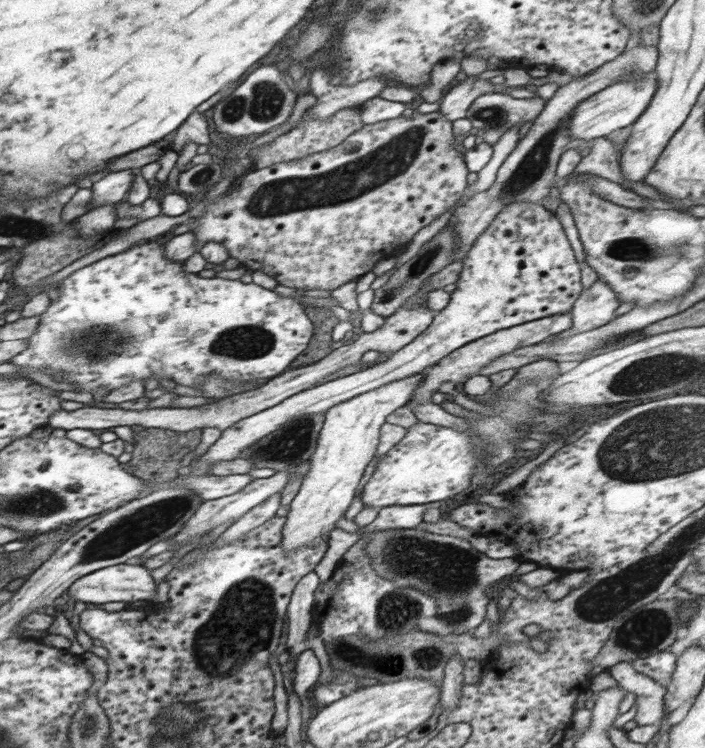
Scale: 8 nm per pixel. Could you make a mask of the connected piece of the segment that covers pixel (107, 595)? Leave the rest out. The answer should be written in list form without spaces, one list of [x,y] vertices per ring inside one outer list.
[[[130,562],[119,565],[107,566],[100,570],[88,573],[82,578],[74,581],[66,591],[66,597],[72,596],[74,600],[80,600],[103,605],[106,602],[136,602],[136,600],[150,601],[154,594],[158,594],[156,582],[150,575],[151,571],[143,565],[132,565]]]

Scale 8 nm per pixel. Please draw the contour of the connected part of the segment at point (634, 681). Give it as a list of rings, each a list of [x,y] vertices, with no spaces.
[[[630,661],[620,662],[607,670],[626,693],[636,696],[638,708],[633,722],[639,726],[660,724],[667,710],[664,705],[667,687],[634,670]]]

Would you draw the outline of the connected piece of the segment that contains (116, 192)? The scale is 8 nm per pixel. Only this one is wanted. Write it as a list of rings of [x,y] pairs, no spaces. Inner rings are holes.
[[[135,169],[120,170],[104,175],[92,185],[93,195],[88,206],[94,208],[100,207],[100,205],[121,202],[130,190],[134,176],[136,176]]]

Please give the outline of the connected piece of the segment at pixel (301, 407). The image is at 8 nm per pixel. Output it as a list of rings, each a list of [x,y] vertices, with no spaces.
[[[514,201],[492,219],[492,223],[486,227],[486,231],[480,234],[479,238],[472,244],[471,250],[463,256],[463,265],[456,289],[450,294],[450,303],[444,310],[437,312],[433,317],[431,325],[422,334],[419,334],[410,344],[392,353],[386,362],[372,364],[367,370],[362,370],[357,374],[350,374],[345,378],[335,379],[331,382],[320,383],[309,389],[298,392],[286,400],[271,406],[268,410],[263,410],[254,416],[238,420],[226,430],[221,432],[220,437],[210,446],[195,464],[195,468],[190,466],[179,478],[198,477],[212,475],[210,465],[218,461],[238,459],[238,454],[256,439],[268,435],[270,432],[280,431],[284,425],[294,419],[303,420],[304,416],[318,414],[322,411],[342,403],[358,394],[374,390],[384,384],[396,382],[402,378],[421,374],[428,366],[434,366],[442,358],[454,352],[457,348],[463,347],[472,341],[488,336],[493,332],[521,325],[538,319],[546,319],[548,316],[569,314],[573,310],[573,305],[580,297],[582,290],[581,268],[576,261],[576,254],[566,237],[564,228],[554,213],[548,211],[541,203],[530,203],[528,201]]]

